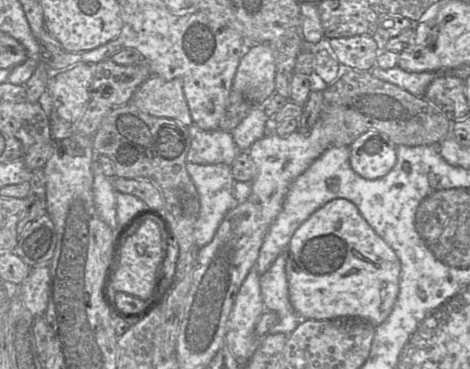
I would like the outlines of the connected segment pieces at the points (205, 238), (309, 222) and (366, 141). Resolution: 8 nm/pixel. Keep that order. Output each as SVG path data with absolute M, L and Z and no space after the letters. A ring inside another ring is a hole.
M188 162L186 170L198 192L200 210L194 226L194 241L198 249L210 243L223 218L239 202L233 195L235 179L231 167L224 163L200 165Z
M339 198L320 207L295 231L284 253L289 299L304 319L357 319L375 328L394 308L401 285L399 258L353 202Z
M369 130L349 146L351 168L365 179L380 179L395 166L396 148L387 135Z

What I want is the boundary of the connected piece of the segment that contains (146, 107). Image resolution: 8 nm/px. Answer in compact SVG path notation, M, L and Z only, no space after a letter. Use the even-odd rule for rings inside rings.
M151 76L137 88L130 102L154 117L173 119L188 127L193 123L179 78L167 81Z

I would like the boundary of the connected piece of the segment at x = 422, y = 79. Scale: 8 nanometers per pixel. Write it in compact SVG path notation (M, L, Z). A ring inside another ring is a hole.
M375 66L371 72L376 78L405 89L416 97L424 97L430 83L445 74L445 72L412 73L398 66L390 69Z

